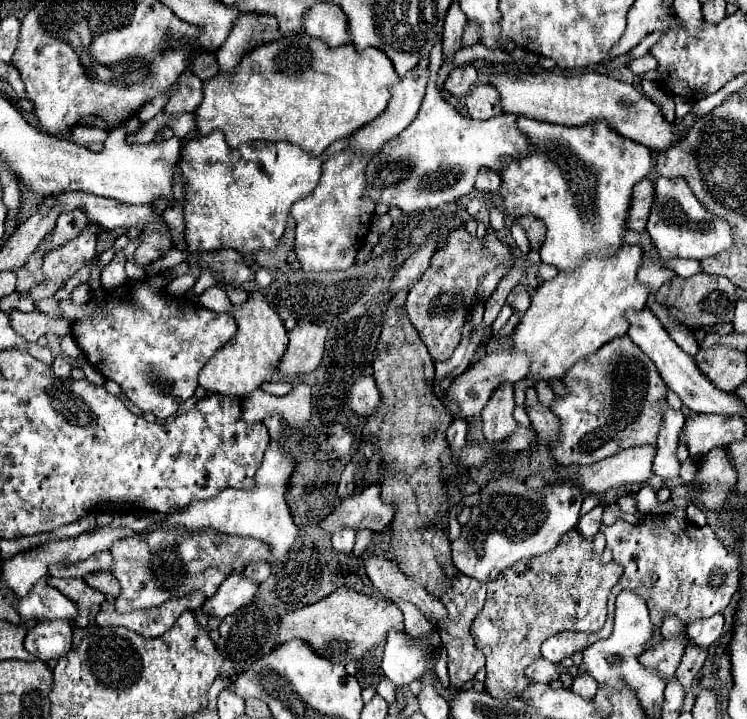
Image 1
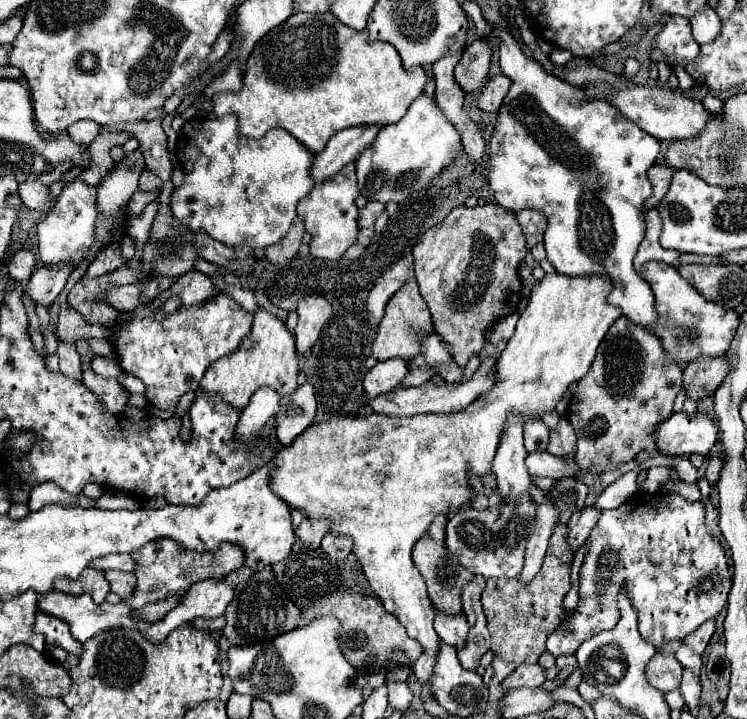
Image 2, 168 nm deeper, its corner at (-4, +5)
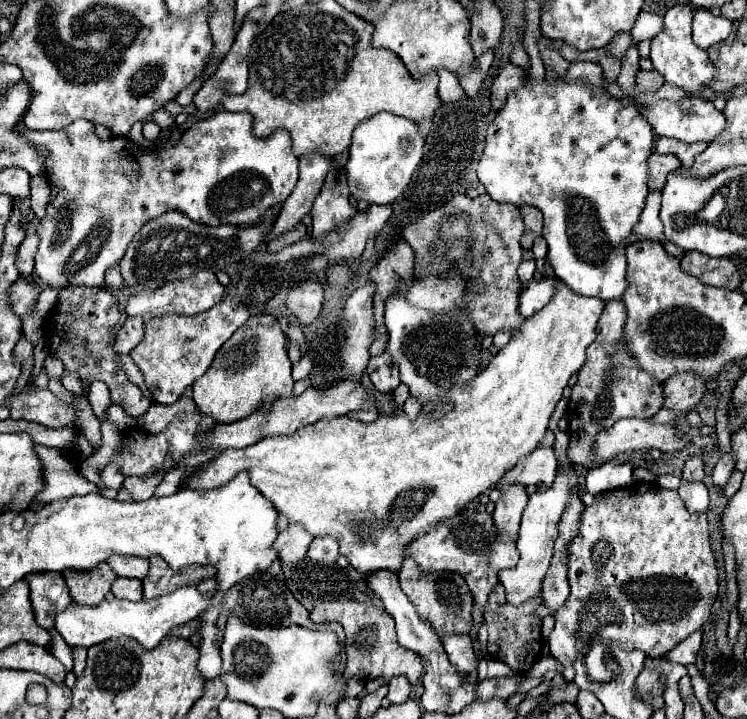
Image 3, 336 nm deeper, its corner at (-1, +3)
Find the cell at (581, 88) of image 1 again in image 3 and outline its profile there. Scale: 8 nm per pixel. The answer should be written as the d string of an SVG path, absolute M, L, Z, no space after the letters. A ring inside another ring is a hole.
M687 97L681 101L655 101L655 105L647 105L647 111L643 111L643 117L649 121L653 131L657 135L673 137L683 143L695 143L695 141L713 141L725 127L725 115L713 107L711 101L705 101L701 97Z

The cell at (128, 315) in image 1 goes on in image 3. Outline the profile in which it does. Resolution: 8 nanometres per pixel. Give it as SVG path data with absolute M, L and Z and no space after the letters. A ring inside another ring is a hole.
M223 299L217 305L213 305L211 309L199 313L199 315L165 315L161 319L151 319L149 323L145 323L145 339L129 353L131 359L137 363L137 367L143 371L145 375L145 385L147 389L153 393L153 399L157 403L163 405L171 405L175 403L181 393L185 391L185 387L189 387L195 379L199 379L211 365L215 353L219 351L219 347L249 319L249 311L245 305L235 303L233 299Z

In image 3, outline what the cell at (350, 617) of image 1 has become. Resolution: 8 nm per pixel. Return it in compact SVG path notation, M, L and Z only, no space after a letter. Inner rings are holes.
M329 601L329 603L319 603L311 611L311 621L313 623L331 623L337 621L345 629L345 651L347 651L347 667L345 667L345 677L359 677L363 681L383 677L383 679L393 679L397 675L407 675L409 683L417 683L417 679L423 675L423 659L401 647L397 643L395 635L395 621L393 617L387 615L387 611L379 609L377 605L371 603L359 603L359 601Z

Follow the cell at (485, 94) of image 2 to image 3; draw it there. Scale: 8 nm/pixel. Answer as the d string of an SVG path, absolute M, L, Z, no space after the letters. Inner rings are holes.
M507 63L499 71L499 75L495 77L493 87L491 87L491 105L493 105L493 109L501 109L505 105L507 93L519 89L523 85L523 79L525 79L525 71L517 65L513 65L513 63Z

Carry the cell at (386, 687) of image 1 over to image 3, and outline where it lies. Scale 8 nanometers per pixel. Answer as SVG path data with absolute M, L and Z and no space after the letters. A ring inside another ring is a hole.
M393 677L389 683L387 683L387 687L389 687L389 693L387 693L387 699L391 701L391 703L403 703L403 701L407 701L409 697L411 697L411 693L413 693L413 685L409 685L407 683L407 679L405 677Z

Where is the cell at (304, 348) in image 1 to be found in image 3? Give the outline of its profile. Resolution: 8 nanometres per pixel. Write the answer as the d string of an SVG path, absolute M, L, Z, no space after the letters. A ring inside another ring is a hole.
M303 281L301 285L289 289L287 309L299 319L301 325L311 325L323 305L323 287L315 281Z

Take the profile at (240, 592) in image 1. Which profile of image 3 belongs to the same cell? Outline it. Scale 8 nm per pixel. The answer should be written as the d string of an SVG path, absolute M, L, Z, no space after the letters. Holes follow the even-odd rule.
M181 587L171 595L157 597L151 601L103 601L101 605L89 607L89 605L79 605L71 603L65 611L61 611L55 617L55 629L63 635L63 639L71 647L91 647L109 639L121 639L129 637L141 643L145 649L153 649L159 645L159 641L177 625L183 625L191 619L197 619L203 609L207 609L211 603L209 597L203 597L197 587Z

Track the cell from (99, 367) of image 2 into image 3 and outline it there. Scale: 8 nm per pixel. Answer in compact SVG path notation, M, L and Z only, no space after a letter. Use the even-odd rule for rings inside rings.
M65 287L59 293L59 299L51 311L47 347L51 355L63 361L67 371L79 375L85 389L93 381L103 381L111 391L111 401L115 405L121 405L133 417L141 417L149 409L151 401L143 397L141 389L127 379L125 371L117 361L113 343L119 327L121 309L117 297L107 291L107 287Z

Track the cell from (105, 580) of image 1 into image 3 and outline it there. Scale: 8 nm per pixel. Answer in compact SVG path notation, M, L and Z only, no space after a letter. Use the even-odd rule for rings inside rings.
M117 577L113 583L113 595L117 599L127 599L127 601L141 601L143 599L143 583L137 579L127 579L127 577Z

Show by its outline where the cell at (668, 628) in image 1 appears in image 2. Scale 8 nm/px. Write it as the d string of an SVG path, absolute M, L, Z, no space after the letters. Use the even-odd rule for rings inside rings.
M682 643L682 645L680 645L680 649L676 651L676 659L678 659L684 667L690 667L694 673L700 673L700 667L702 667L700 655L692 653L692 649L688 649L684 643Z

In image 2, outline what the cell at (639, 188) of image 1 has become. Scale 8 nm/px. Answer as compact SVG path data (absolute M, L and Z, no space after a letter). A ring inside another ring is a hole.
M654 165L654 167L650 167L648 179L650 179L650 183L652 183L652 195L650 195L650 197L646 199L646 203L644 203L644 209L646 209L646 211L654 209L654 207L662 201L662 197L664 197L666 191L668 191L668 185L670 185L672 175L674 175L674 171L672 171L670 167L664 167L664 165Z

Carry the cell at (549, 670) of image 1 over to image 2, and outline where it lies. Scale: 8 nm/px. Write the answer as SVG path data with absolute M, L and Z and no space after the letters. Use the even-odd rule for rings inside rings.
M534 663L534 665L520 665L512 675L506 677L504 687L518 689L518 687L540 687L546 681L546 671Z

